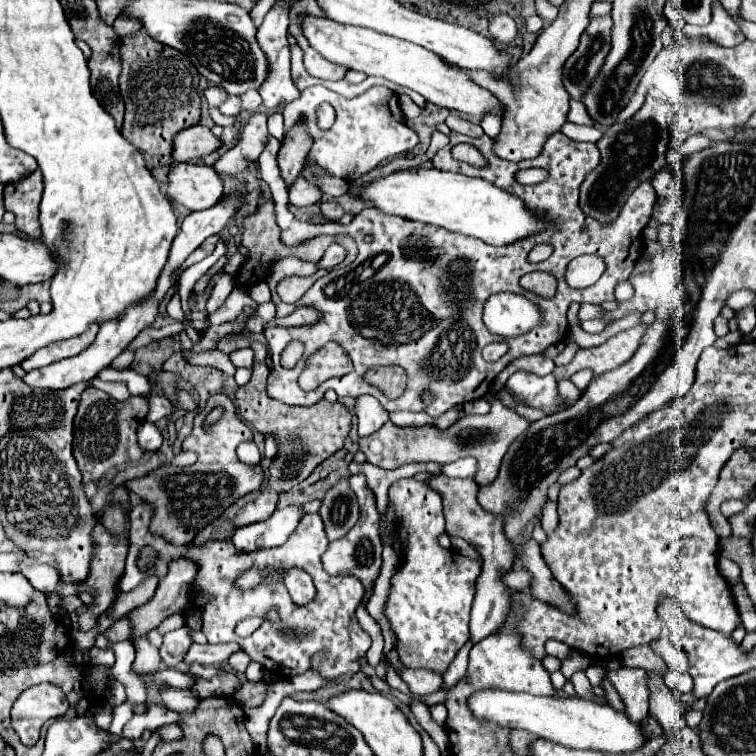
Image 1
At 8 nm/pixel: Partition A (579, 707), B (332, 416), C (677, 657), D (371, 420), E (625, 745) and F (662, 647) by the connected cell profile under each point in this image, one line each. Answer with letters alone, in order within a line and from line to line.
A E
B
C F
D

